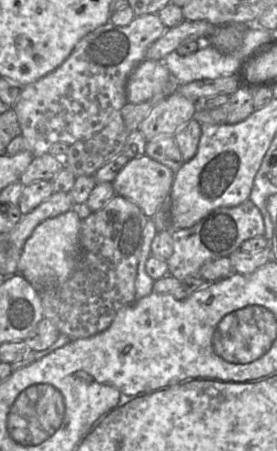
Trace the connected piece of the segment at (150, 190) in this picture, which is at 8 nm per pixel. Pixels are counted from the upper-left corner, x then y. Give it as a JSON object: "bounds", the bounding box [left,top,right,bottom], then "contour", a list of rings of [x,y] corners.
{"bounds":[112,154,175,217],"contour":[[[146,154],[130,159],[112,182],[115,193],[135,203],[144,214],[152,217],[160,205],[170,198],[175,172]]]}

